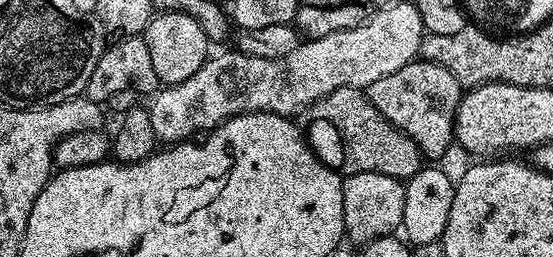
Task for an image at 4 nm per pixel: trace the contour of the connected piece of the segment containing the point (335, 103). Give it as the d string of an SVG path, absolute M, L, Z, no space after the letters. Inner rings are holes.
M339 88L328 94L326 98L321 98L308 107L308 114L307 137L310 148L317 153L320 162L327 164L342 176L358 174L359 172L379 172L383 176L408 180L411 176L415 176L415 172L423 169L423 155L415 144L415 140L411 140L406 134L396 130L379 112L379 108L375 108L375 104L371 104L369 95L365 90Z

